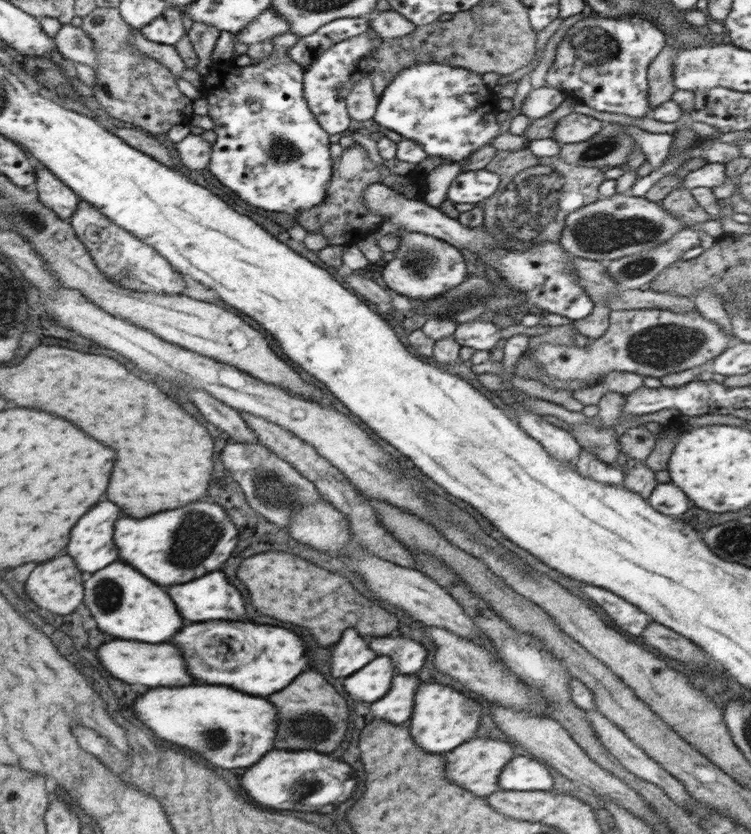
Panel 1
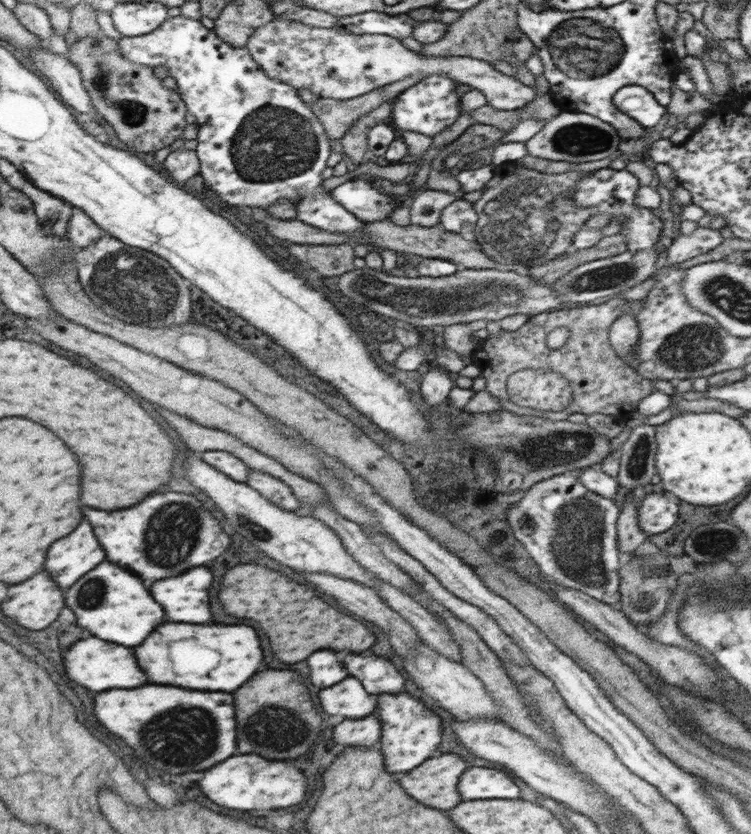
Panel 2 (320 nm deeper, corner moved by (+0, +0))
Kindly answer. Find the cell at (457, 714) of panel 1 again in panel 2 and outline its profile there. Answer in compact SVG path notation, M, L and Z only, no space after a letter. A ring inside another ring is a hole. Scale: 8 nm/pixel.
M406 692L381 694L376 700L374 714L381 722L377 746L382 751L384 766L388 772L410 772L424 760L439 753L438 745L442 740L441 718L420 700L412 698Z

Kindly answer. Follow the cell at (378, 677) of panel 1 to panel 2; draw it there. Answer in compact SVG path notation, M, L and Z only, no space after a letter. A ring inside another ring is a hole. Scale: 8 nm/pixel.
M346 678L318 694L322 710L330 716L360 719L375 713L378 696L366 694L356 678Z

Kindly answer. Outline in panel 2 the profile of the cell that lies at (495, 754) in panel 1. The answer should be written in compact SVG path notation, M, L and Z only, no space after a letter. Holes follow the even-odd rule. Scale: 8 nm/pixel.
M440 754L432 756L420 764L416 770L404 774L400 778L400 786L418 802L438 808L438 810L450 810L462 798L458 798L456 784L460 774L470 767L456 754Z

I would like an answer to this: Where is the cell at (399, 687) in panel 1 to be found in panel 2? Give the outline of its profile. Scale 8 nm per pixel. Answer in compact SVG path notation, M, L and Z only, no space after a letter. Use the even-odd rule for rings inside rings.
M376 714L360 719L344 719L334 727L333 744L342 746L361 746L368 749L378 744L381 735L381 722Z

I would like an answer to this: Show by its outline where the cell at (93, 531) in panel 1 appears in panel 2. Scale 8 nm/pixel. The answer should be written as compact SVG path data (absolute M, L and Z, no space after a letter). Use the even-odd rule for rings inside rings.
M84 520L76 534L68 534L68 538L62 538L52 546L52 554L48 554L48 574L60 582L60 586L72 586L80 576L84 576L88 570L92 570L96 564L104 561L106 554L100 548L92 526Z

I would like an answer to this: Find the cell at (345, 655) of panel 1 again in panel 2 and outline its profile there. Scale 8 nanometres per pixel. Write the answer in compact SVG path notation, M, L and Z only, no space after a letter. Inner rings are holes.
M320 650L314 652L308 660L308 670L310 670L310 682L318 688L328 688L344 678L348 678L348 672L344 672L346 668L342 666L338 654L330 652L330 650Z

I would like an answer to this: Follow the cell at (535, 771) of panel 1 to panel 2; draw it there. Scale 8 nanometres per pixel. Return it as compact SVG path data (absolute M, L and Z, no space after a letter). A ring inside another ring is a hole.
M468 767L458 781L462 800L520 799L520 786L504 771L488 767Z

